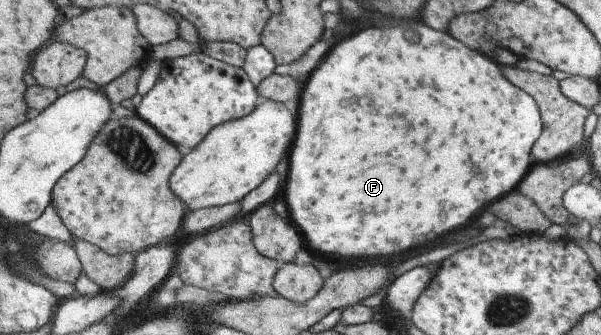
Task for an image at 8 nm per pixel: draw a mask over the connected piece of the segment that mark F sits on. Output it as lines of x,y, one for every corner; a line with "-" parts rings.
420,16
398,21
394,28
368,28
346,40
342,39
330,54
327,51
321,62
310,72
303,84
298,105
298,137
288,156
288,160
292,162
286,200
306,248
311,247
319,257
323,254
334,256
333,260
337,262
342,259
368,262
370,258
398,256
408,250
426,246
440,236
460,230
484,208
488,210
488,204
518,190
519,184
531,172
534,162
537,162
532,158
532,148
535,148
543,133
543,115
539,103
531,94
520,90
518,85
508,82
502,65
482,51
454,38
448,31
434,30

